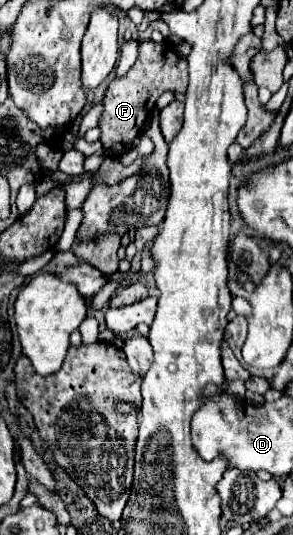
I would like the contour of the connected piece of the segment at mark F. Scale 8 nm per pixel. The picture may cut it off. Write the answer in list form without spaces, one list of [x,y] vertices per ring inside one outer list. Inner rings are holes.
[[[144,41],[140,45],[140,53],[136,63],[130,67],[130,71],[122,79],[114,79],[108,85],[106,97],[104,97],[104,113],[100,117],[100,129],[104,143],[104,149],[108,149],[112,155],[122,155],[130,149],[136,135],[140,135],[142,127],[146,125],[148,113],[154,109],[156,99],[162,95],[162,91],[182,91],[188,83],[188,67],[186,59],[176,55],[176,51],[168,43],[154,43]]]

